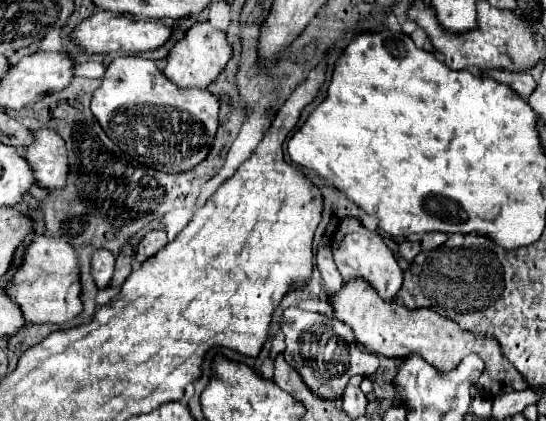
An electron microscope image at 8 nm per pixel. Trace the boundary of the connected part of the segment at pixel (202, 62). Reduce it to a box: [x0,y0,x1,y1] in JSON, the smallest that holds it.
[163,22,231,88]

